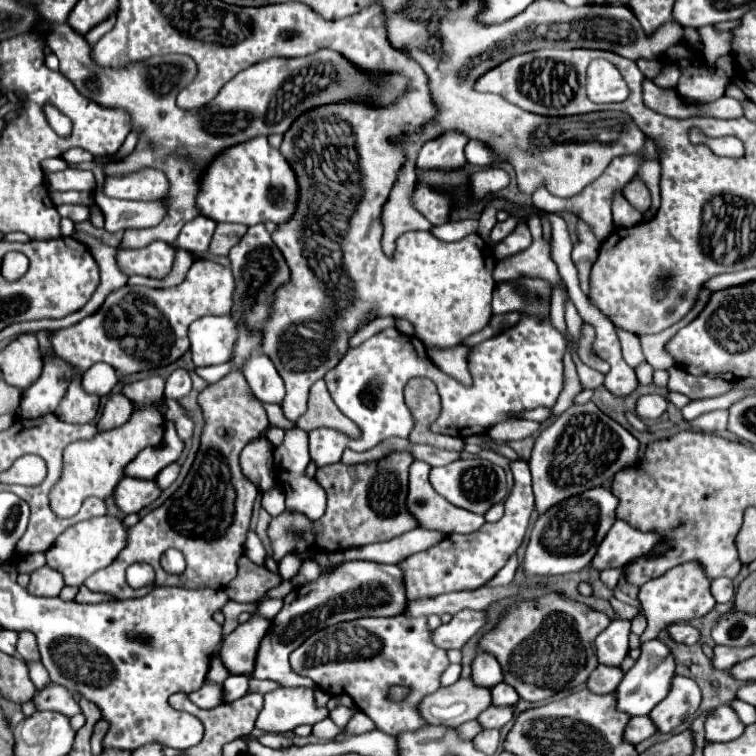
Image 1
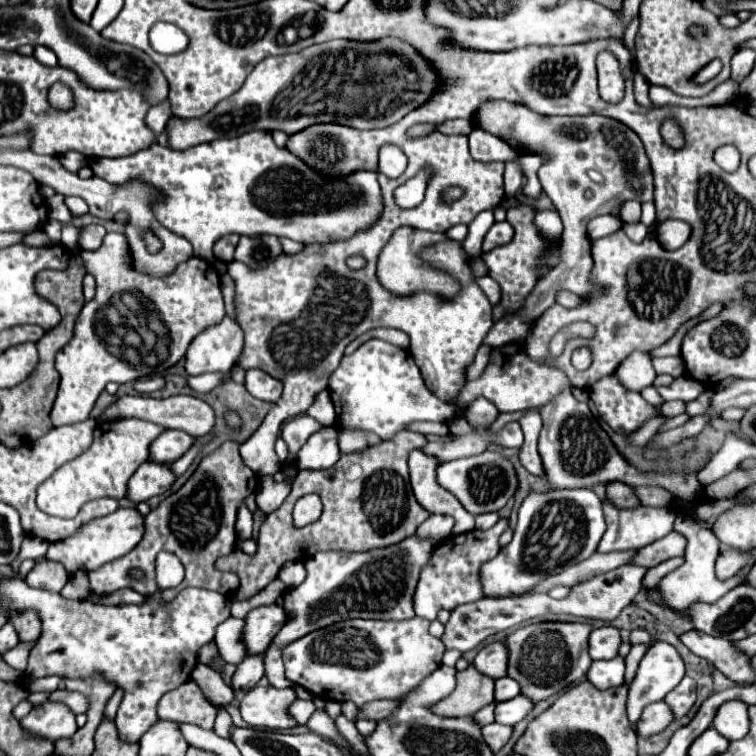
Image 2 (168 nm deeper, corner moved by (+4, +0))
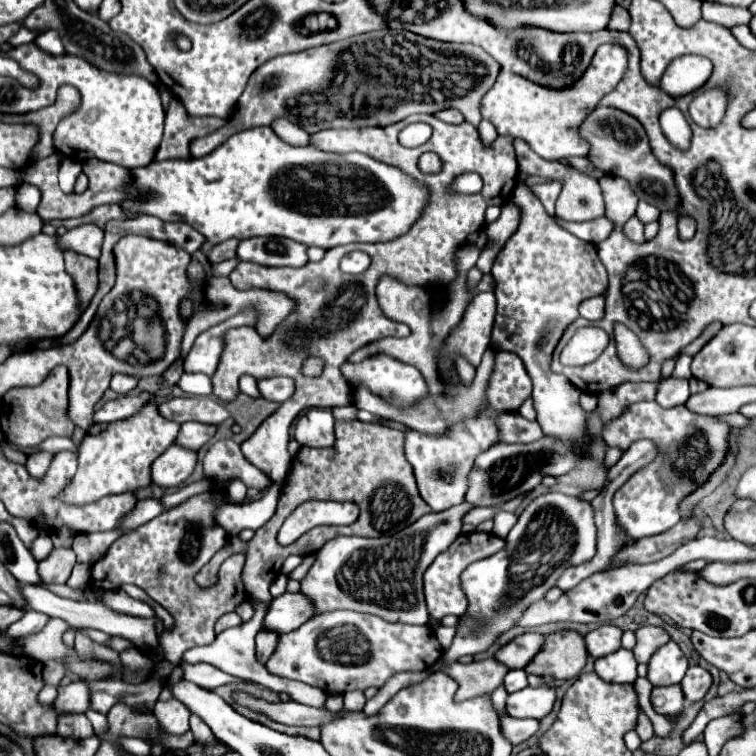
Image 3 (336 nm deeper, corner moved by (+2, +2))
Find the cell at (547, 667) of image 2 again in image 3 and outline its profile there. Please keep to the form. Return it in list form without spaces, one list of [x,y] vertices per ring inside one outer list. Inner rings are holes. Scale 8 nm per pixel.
[[[571,630],[549,634],[545,648],[525,668],[529,686],[561,686],[565,680],[581,674],[585,660],[587,648],[583,636]]]

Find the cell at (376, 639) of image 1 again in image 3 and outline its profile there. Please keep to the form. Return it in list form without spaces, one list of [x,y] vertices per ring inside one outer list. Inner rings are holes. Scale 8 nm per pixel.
[[[337,610],[313,616],[297,630],[281,634],[277,650],[265,666],[271,674],[323,688],[327,694],[345,694],[369,686],[381,688],[395,672],[431,668],[441,652],[431,626],[391,624],[379,616]]]

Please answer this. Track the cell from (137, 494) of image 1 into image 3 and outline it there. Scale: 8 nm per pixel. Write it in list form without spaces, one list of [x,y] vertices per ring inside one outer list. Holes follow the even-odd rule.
[[[173,444],[167,448],[151,468],[153,484],[157,486],[179,486],[185,482],[197,464],[197,452],[181,448],[179,444]]]

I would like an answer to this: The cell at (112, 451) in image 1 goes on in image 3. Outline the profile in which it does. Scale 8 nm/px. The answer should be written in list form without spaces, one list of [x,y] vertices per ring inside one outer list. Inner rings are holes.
[[[147,403],[143,408],[119,422],[93,424],[79,446],[79,470],[71,484],[63,490],[61,500],[67,504],[89,504],[107,494],[135,492],[151,484],[151,464],[177,438],[179,424],[161,420],[157,404]]]

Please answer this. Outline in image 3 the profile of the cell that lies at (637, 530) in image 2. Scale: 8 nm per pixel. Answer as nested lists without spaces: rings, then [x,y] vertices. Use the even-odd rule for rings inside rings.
[[[635,402],[621,418],[605,426],[607,446],[627,450],[637,440],[651,440],[657,448],[653,464],[635,472],[625,486],[615,492],[617,522],[635,540],[661,534],[679,522],[679,502],[701,488],[711,474],[723,464],[729,450],[731,426],[713,416],[699,416],[687,410],[685,404],[661,408],[655,402]]]

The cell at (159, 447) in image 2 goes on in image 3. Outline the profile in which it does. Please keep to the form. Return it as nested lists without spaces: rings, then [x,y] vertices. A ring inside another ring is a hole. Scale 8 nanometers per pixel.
[[[187,422],[187,424],[181,424],[177,444],[181,444],[183,448],[189,448],[189,450],[199,450],[207,442],[211,442],[215,432],[217,432],[217,426],[213,426],[213,424]]]

